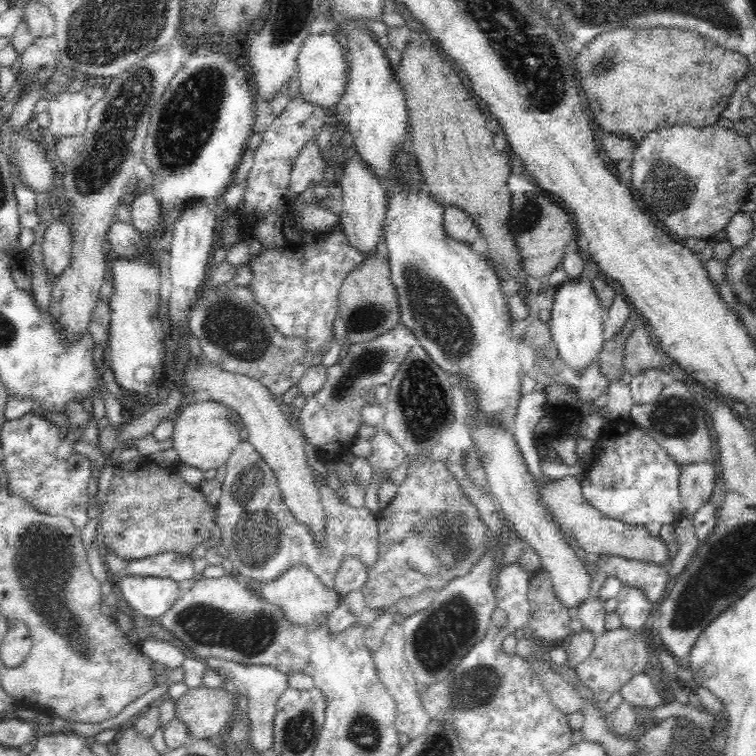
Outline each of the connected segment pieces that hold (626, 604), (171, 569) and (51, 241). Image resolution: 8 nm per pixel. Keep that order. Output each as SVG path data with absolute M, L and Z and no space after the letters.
M632 588L628 592L628 596L624 598L624 602L618 604L616 612L622 618L622 628L630 628L630 630L636 630L636 632L650 628L652 602L646 598L646 594L642 590Z
M176 552L158 554L146 560L128 562L124 576L156 576L182 582L194 578L194 560Z
M56 218L54 224L48 224L42 250L44 266L48 268L48 272L62 276L72 262L72 232L68 220L60 222L60 218Z

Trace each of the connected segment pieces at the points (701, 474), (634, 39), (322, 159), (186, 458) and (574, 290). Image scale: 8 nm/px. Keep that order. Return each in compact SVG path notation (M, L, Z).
M714 462L688 464L680 472L678 490L684 506L684 516L688 520L694 520L696 512L710 502L714 490L714 474Z
M612 30L600 34L586 46L576 58L576 70L580 74L580 88L588 102L588 110L596 128L606 134L628 136L632 142L640 144L648 134L660 128L672 126L692 126L706 128L718 124L724 108L730 102L736 86L750 74L750 62L738 52L728 52L712 44L712 38L702 38L700 34L686 30Z
M310 140L294 168L292 168L292 174L290 174L290 192L296 192L296 194L302 194L306 192L310 186L314 184L322 184L324 182L324 172L326 172L326 154L322 154L322 150L318 148L318 144L314 140Z
M198 398L174 420L174 436L172 436L174 452L186 466L194 466L198 470L218 470L222 464L228 464L232 452L242 444L240 430L230 420L230 410L224 404L212 402L208 398Z
M576 278L558 286L558 294L552 304L550 334L552 334L552 342L556 344L560 360L580 376L592 366L594 360L600 360L600 352L606 342L602 312L604 312L602 302L590 278L582 278L582 280Z

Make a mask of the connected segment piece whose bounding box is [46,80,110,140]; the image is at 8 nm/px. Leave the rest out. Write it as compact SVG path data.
M88 80L80 92L66 92L64 88L48 102L50 128L46 136L72 138L84 136L90 110L104 98L110 80Z

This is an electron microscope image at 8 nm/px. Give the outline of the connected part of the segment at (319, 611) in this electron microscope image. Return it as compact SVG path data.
M298 564L294 568L290 568L288 572L284 572L282 576L278 576L276 580L272 582L266 582L262 584L260 588L260 594L262 598L268 602L268 604L274 604L278 608L282 608L284 616L294 624L294 626L308 626L312 624L314 620L318 618L328 618L332 610L340 608L338 602L340 602L340 594L326 588L320 578L304 564Z

